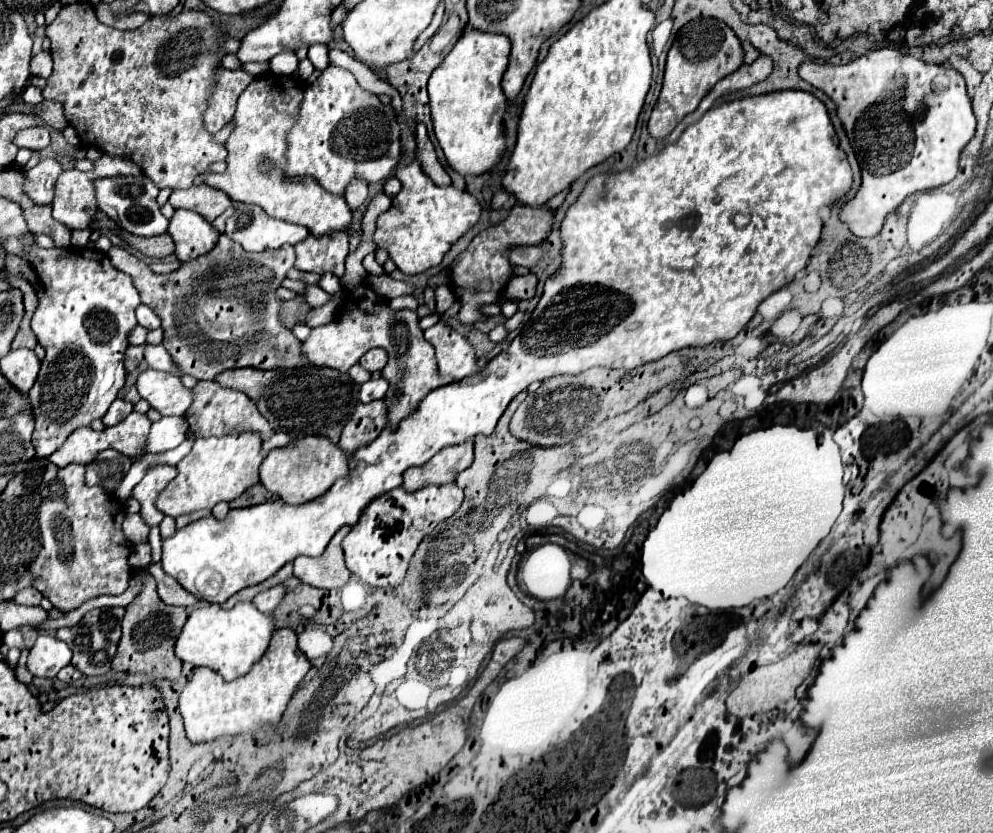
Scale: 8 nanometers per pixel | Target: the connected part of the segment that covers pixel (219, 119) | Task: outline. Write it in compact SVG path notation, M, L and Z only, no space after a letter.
M216 69L216 85L212 85L212 93L204 111L204 129L208 129L208 133L218 133L226 123L232 121L236 99L250 85L252 79L254 77L248 75L244 69Z

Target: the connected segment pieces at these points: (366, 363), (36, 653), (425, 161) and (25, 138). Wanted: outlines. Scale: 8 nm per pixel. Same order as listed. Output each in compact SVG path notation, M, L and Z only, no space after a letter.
M370 349L360 357L360 365L366 371L378 371L384 369L384 365L388 363L388 353L384 349Z
M38 635L34 647L30 649L26 669L32 675L54 679L56 673L66 667L72 659L72 651L68 645L54 635Z
M418 123L416 127L416 159L420 161L424 173L436 183L436 185L450 185L450 175L440 165L434 145L426 133L426 125Z
M30 127L16 135L16 145L26 147L30 151L42 151L50 145L50 133L46 127Z

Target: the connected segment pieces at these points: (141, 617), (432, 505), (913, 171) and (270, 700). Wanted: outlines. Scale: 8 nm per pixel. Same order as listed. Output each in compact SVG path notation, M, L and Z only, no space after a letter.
M144 569L144 591L126 607L126 615L122 619L122 639L118 643L116 657L112 659L112 669L116 671L142 671L152 677L164 677L176 681L180 677L182 661L174 655L174 641L184 627L188 617L184 607L170 607L160 601L154 581L150 573Z
M456 483L444 485L428 485L418 489L416 493L408 493L402 489L392 489L392 493L384 493L364 509L360 521L350 529L350 533L342 541L346 567L374 587L396 587L400 585L408 561L420 541L444 519L452 517L462 503L464 493Z
M882 47L866 51L864 55L852 59L846 65L804 63L798 71L804 81L814 85L816 89L822 89L834 101L838 119L844 125L844 131L860 163L860 189L840 209L840 221L846 223L856 237L878 235L884 225L884 217L892 213L908 195L916 191L936 189L956 177L958 157L964 145L974 137L976 129L976 117L972 113L972 103L966 93L966 83L956 69L952 69L950 65L924 63L916 57L902 55L898 49Z
M290 627L276 629L268 653L264 653L264 657L256 665L252 665L252 669L244 677L236 677L228 683L220 677L220 673L208 667L198 667L190 683L184 687L178 703L188 739L192 743L202 743L224 735L252 733L262 725L278 723L292 693L310 667L312 665L308 657L298 649L296 631Z

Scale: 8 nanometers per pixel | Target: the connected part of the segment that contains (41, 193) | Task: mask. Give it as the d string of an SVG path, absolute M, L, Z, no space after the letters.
M42 159L34 169L24 173L24 187L28 197L38 205L50 205L58 175L62 173L62 165L56 159Z

